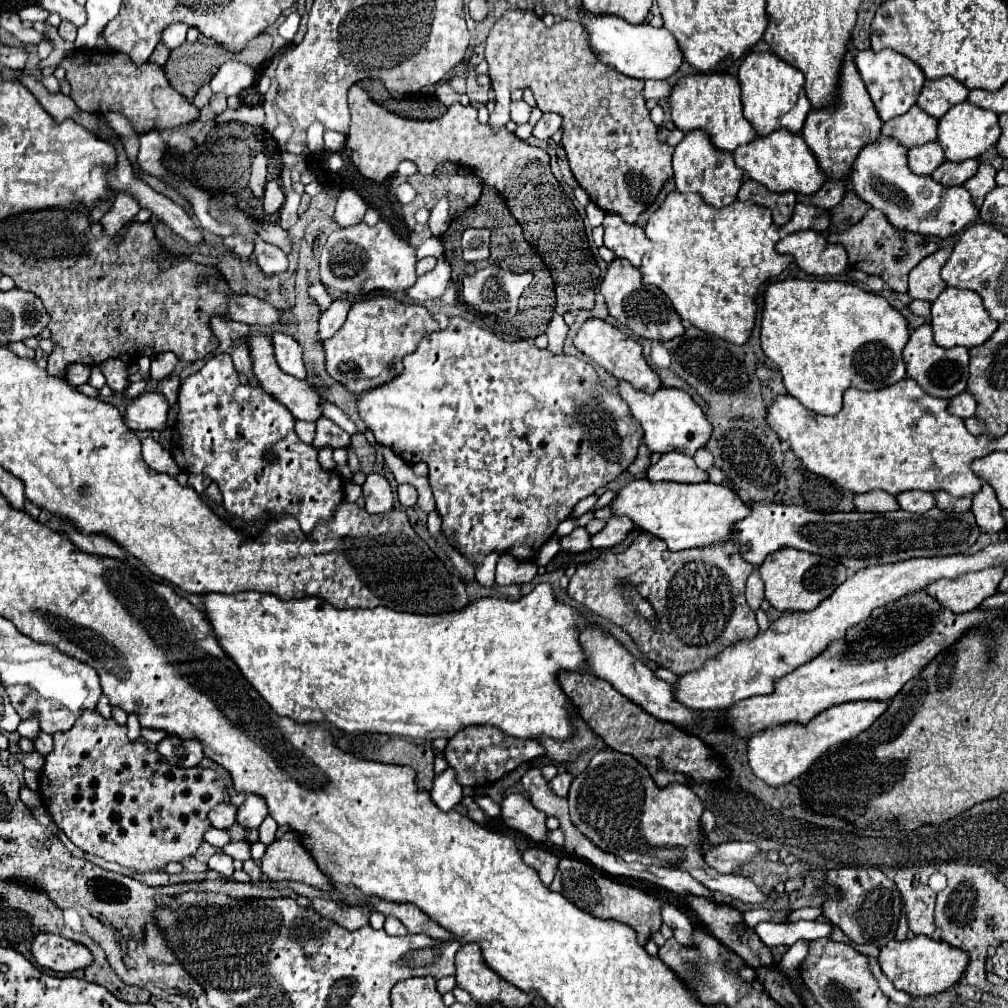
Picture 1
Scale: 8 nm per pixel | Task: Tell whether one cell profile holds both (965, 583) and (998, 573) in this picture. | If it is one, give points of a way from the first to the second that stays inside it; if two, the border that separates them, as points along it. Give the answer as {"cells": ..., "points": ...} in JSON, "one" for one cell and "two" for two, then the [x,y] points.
{"cells":"one","points":[[976,582]]}

